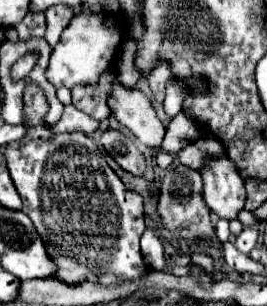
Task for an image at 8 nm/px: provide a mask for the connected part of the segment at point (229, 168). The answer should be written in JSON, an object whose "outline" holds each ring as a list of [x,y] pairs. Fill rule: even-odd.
{"outline":[[[225,155],[207,159],[201,169],[201,177],[207,207],[219,217],[235,219],[245,203],[243,179],[235,169],[235,163]]]}

